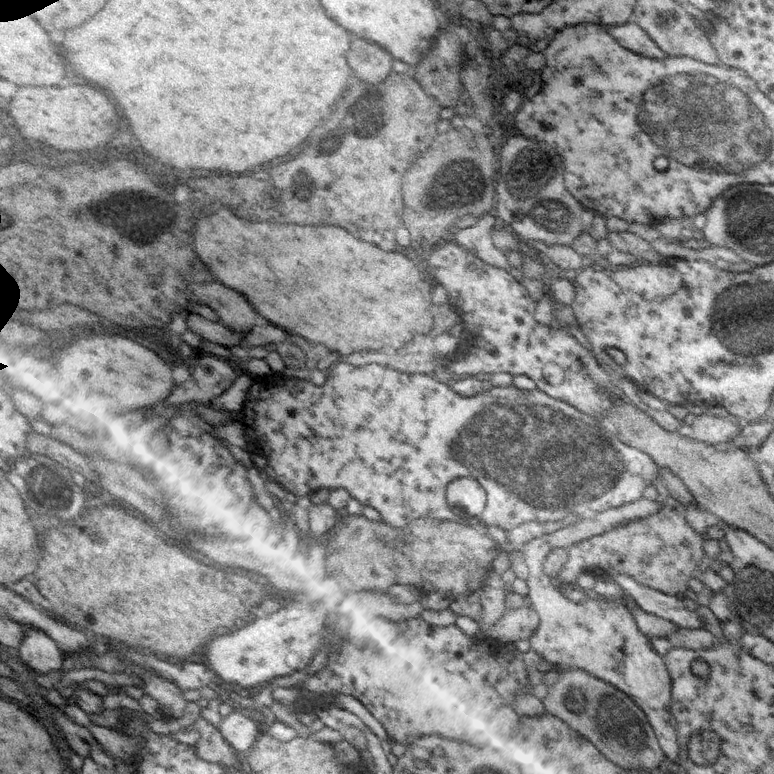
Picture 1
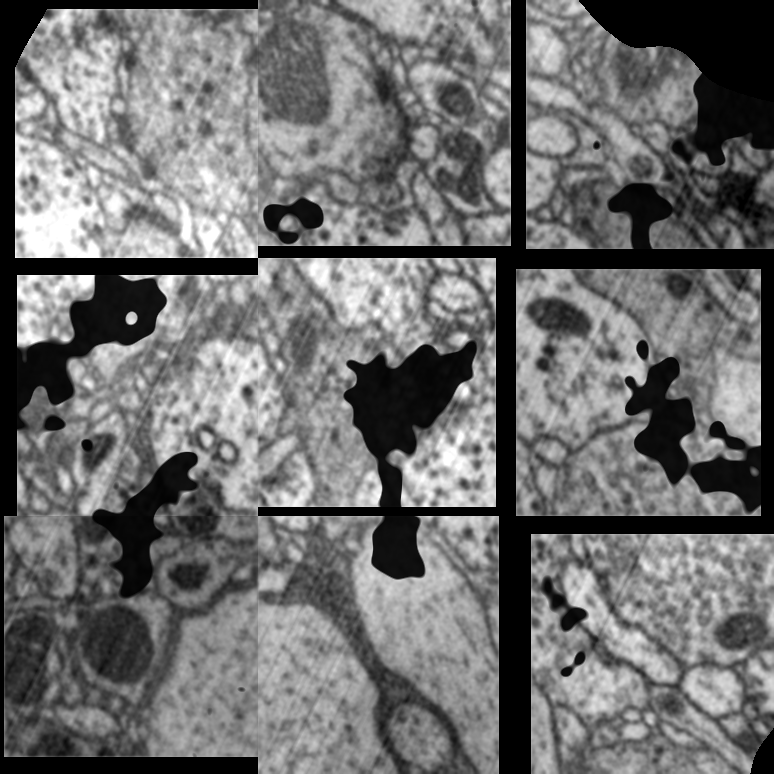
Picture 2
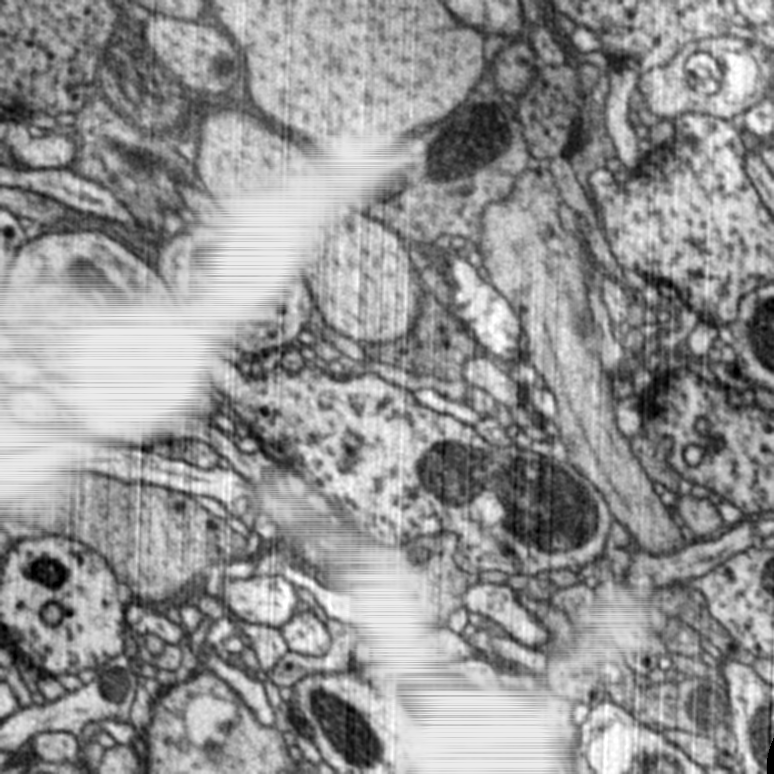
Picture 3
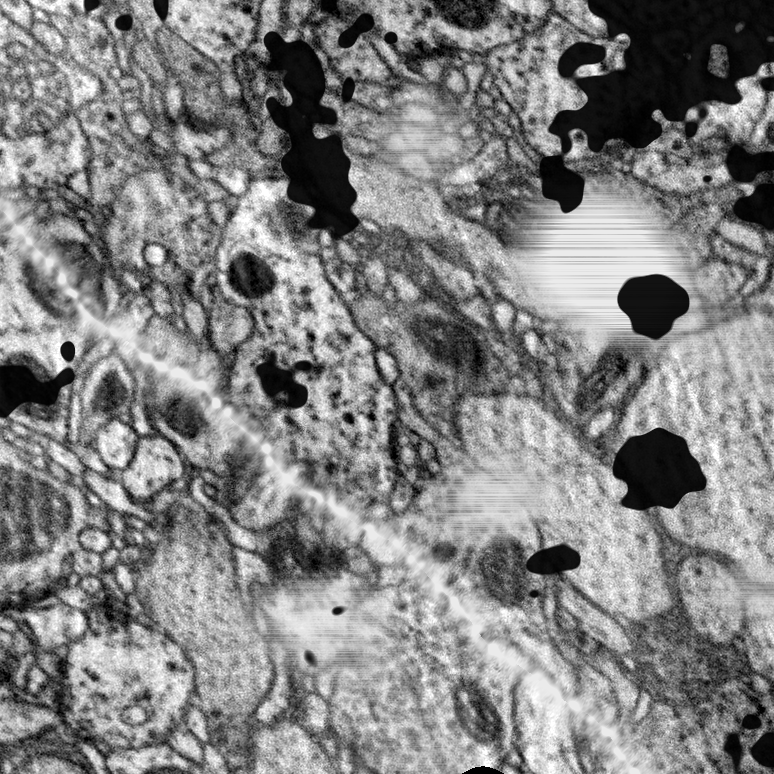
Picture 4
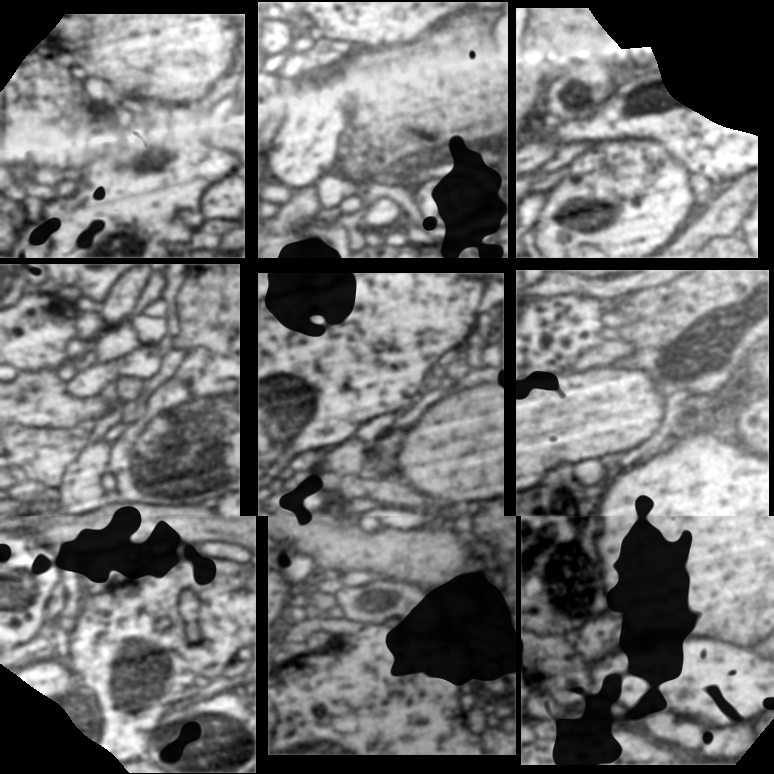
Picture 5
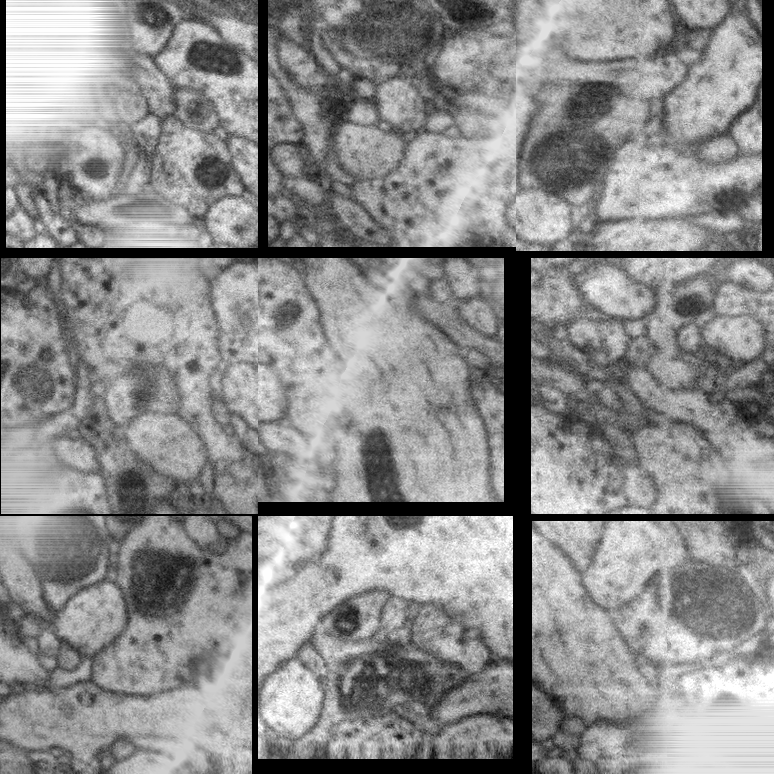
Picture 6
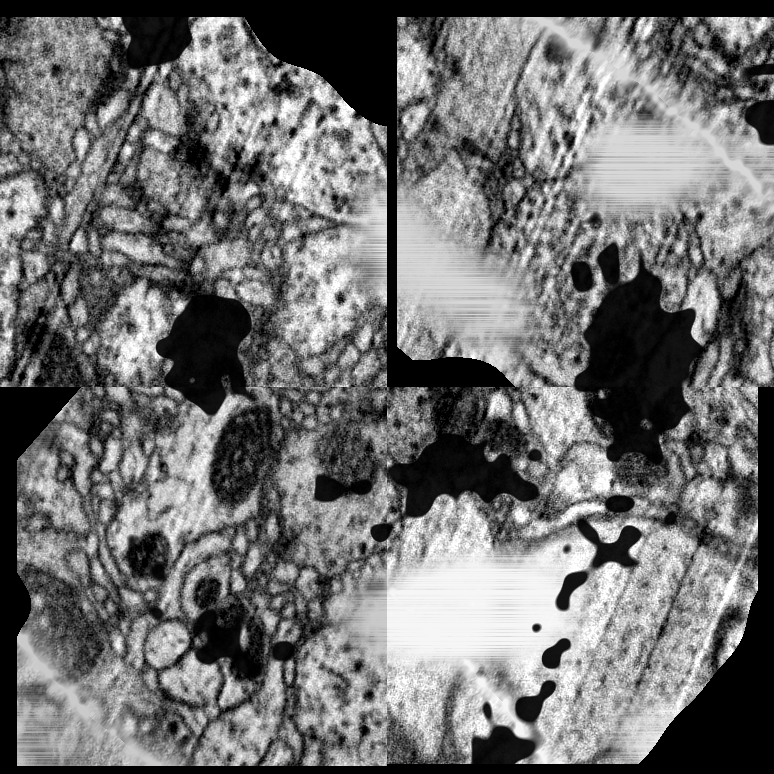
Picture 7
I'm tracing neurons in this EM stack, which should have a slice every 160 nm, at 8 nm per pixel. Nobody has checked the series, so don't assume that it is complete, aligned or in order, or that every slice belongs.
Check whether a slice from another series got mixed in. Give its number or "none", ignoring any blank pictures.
6

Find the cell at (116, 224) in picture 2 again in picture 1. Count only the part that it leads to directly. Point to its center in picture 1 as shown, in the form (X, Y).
(711, 429)

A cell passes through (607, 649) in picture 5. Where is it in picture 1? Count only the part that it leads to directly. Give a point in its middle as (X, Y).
(369, 64)

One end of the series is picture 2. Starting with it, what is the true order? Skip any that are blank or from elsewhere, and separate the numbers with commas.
2, 7, 4, 3, 5, 1

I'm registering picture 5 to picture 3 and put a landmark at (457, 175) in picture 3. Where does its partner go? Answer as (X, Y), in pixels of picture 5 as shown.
(535, 555)

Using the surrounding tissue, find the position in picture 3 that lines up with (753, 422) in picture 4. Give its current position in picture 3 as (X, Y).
(389, 27)

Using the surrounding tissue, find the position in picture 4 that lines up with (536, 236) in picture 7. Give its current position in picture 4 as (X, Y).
(349, 707)

